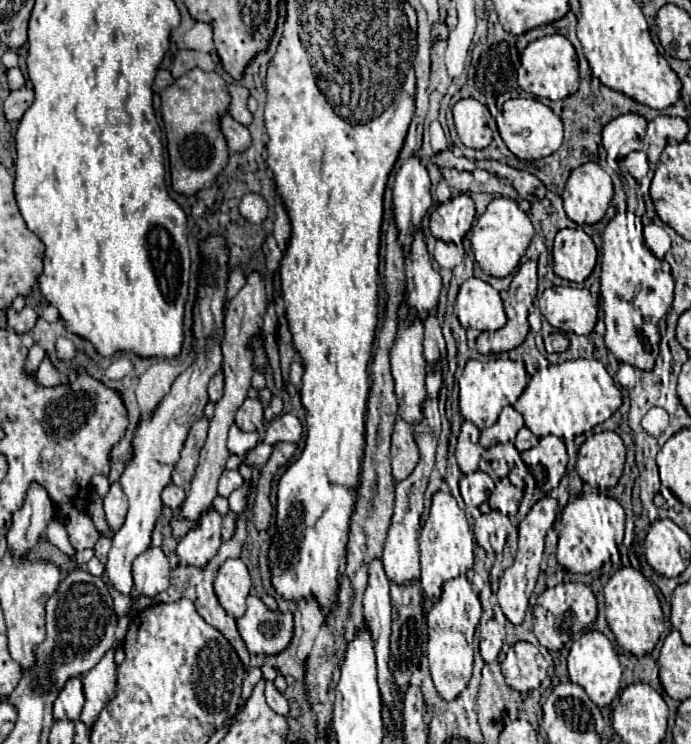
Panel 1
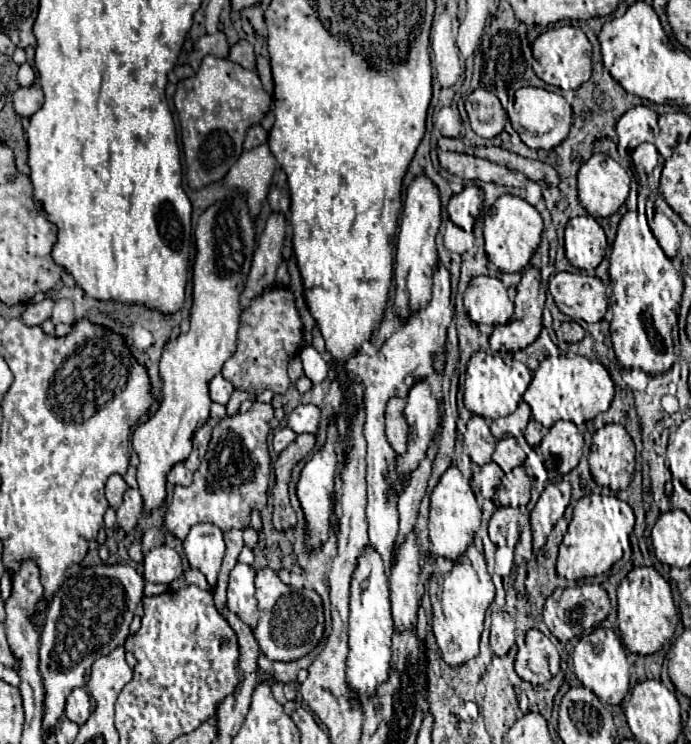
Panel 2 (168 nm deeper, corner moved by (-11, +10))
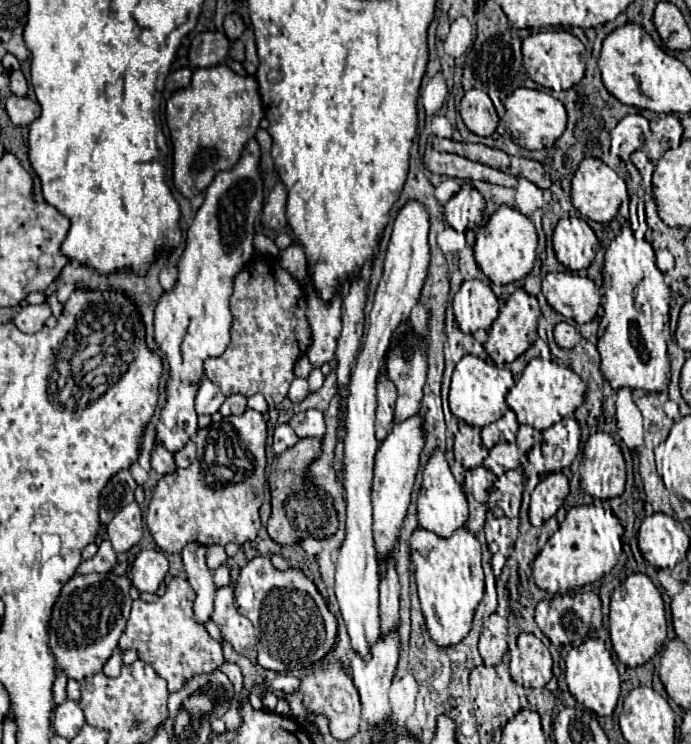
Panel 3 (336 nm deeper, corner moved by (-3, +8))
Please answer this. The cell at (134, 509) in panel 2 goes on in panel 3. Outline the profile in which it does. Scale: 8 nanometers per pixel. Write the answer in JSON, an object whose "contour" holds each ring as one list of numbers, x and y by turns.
{"contour":[[137,502,125,506,121,512,115,514,115,518,107,524,107,534,113,544,115,552,127,552,135,544,139,544,143,536,143,516]]}

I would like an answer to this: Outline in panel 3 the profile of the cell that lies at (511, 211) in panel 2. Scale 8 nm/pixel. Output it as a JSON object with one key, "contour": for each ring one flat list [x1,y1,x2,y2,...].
{"contour":[[501,206,489,218,489,222,481,226,477,232,475,262,493,284,513,284,531,272,537,245,538,236,533,222,527,216,523,216,519,210]]}

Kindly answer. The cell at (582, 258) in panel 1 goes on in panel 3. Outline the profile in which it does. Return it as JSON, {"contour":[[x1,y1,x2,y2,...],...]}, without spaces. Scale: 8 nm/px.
{"contour":[[577,216,563,218,553,232,553,248,557,260,569,270,587,270,595,258,597,236,585,220]]}

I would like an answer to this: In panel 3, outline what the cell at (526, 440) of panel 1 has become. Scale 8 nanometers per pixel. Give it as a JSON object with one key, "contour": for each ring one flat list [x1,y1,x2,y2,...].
{"contour":[[520,425,516,441,519,448,529,451,535,444,535,429,528,425]]}

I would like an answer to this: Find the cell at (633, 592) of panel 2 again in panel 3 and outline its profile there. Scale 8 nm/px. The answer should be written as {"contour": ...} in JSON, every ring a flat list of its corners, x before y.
{"contour":[[631,574,623,582,623,586,613,592,609,612,609,636,619,662,627,668,637,668,645,664,661,648,667,636,667,618,661,594,649,576]]}

